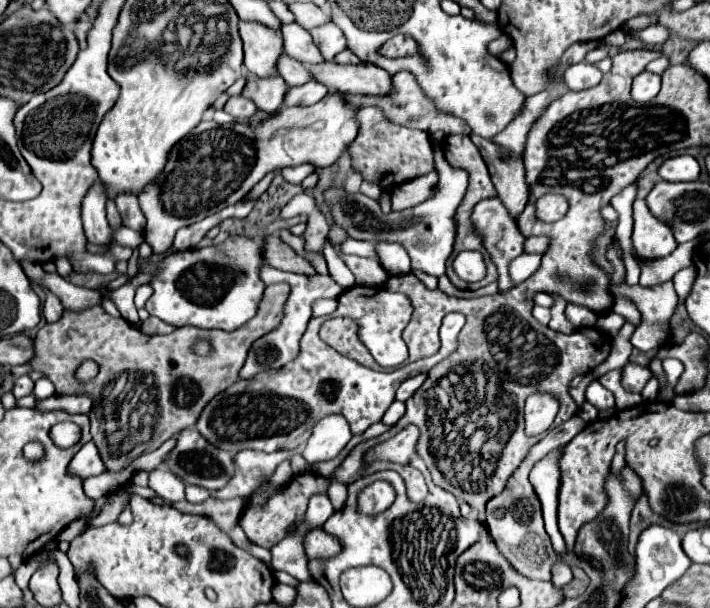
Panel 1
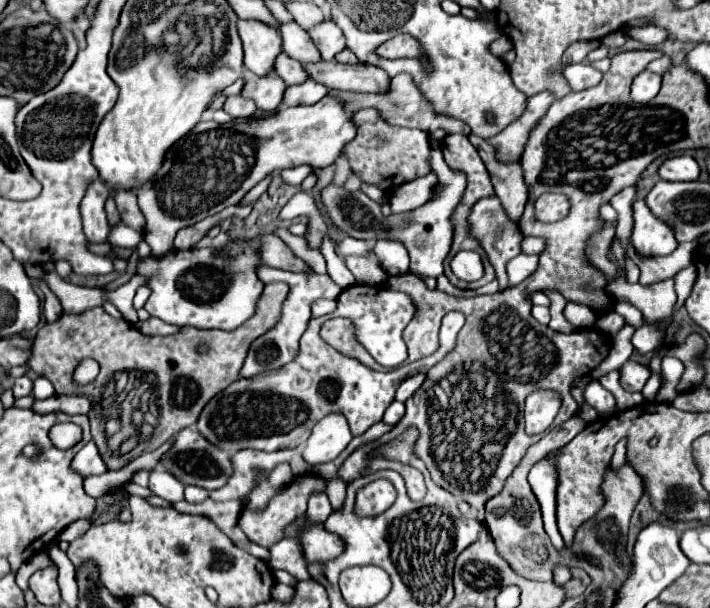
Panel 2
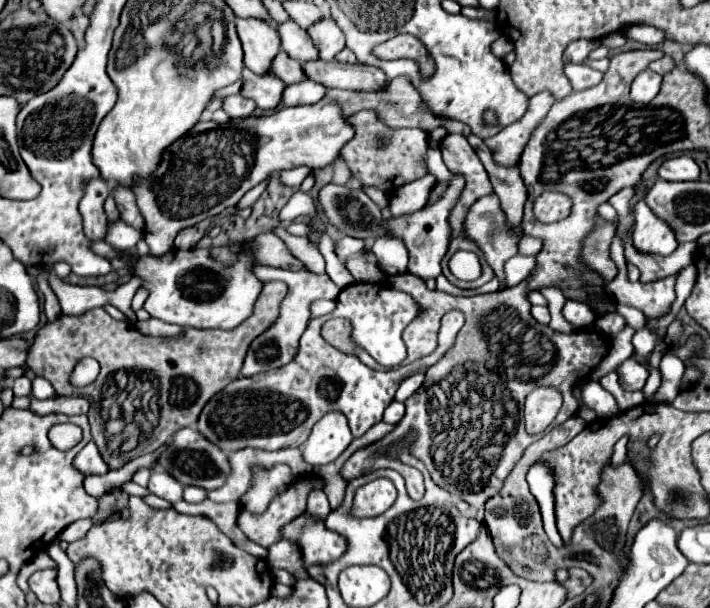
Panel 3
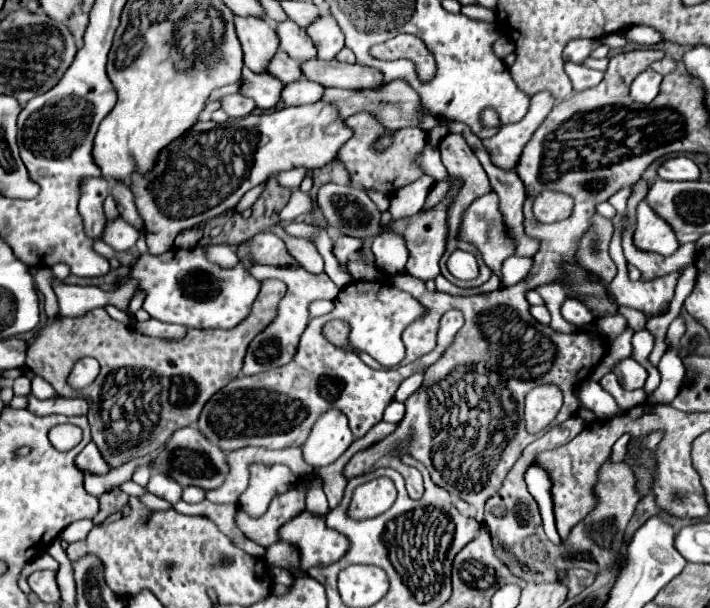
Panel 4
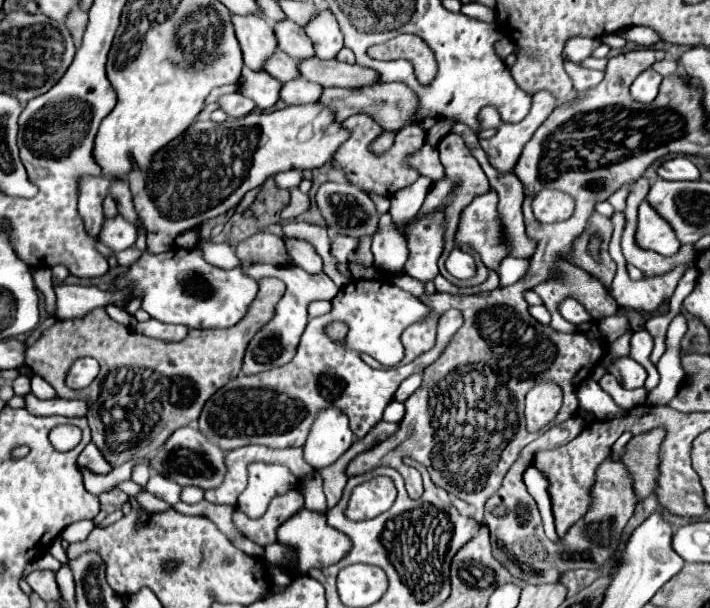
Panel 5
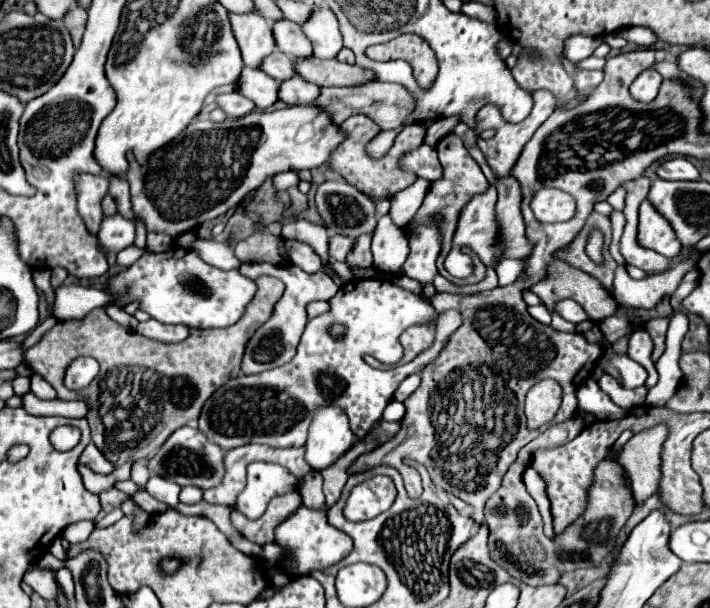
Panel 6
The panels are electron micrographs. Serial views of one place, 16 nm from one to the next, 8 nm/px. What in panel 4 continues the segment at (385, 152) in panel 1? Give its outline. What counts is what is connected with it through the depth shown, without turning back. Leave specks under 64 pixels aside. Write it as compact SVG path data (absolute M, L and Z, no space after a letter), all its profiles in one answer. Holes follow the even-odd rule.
M358 112L358 114L350 116L344 124L352 130L352 138L338 150L334 160L340 162L348 170L350 180L356 182L362 190L376 190L382 194L394 194L396 190L400 190L408 184L408 176L422 174L416 166L412 166L412 158L418 154L420 148L426 146L426 132L422 128L412 126L412 128L396 130L392 146L384 152L374 152L372 144L376 142L376 138L380 134L388 132L386 128L382 128L382 124L378 124L368 112Z

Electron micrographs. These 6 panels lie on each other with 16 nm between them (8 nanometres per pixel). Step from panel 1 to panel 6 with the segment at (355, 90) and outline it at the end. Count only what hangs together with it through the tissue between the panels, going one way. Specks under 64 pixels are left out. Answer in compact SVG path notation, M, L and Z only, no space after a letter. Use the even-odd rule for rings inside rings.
M296 58L294 70L304 80L318 84L318 86L352 86L372 80L372 72L364 72L362 68L342 64L334 60L320 60L320 58Z

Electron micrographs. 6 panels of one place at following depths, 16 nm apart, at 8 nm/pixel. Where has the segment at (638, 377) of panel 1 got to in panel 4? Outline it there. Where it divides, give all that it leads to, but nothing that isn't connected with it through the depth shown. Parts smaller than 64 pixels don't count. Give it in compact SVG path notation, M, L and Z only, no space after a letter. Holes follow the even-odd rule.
M624 358L620 360L616 366L614 366L616 372L620 372L620 384L626 388L626 390L636 390L636 388L642 388L644 382L646 382L646 370L636 364L636 360L632 358Z

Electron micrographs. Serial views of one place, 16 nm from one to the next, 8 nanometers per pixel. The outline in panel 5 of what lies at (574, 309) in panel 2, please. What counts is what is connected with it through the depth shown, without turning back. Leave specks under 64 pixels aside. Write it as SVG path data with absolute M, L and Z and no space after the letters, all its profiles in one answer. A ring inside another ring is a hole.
M566 298L564 302L560 302L558 304L558 312L568 320L568 322L572 322L572 324L582 324L582 322L590 322L592 318L588 316L588 312L576 302L576 300L572 300L572 298Z

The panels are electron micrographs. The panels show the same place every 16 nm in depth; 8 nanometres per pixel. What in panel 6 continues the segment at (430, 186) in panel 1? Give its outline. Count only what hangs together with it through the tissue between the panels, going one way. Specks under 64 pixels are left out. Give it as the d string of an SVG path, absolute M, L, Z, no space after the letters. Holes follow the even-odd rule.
M416 180L412 186L404 188L404 192L398 192L396 196L392 196L390 200L390 218L396 226L406 226L410 224L410 220L414 218L416 210L420 208L424 196L426 196L426 190L428 190L430 182L426 180Z

